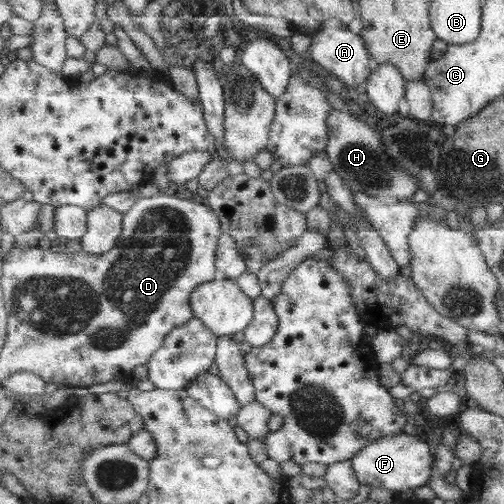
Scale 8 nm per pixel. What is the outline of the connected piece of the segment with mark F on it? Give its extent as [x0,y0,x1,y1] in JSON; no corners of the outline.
[352,433,435,495]

